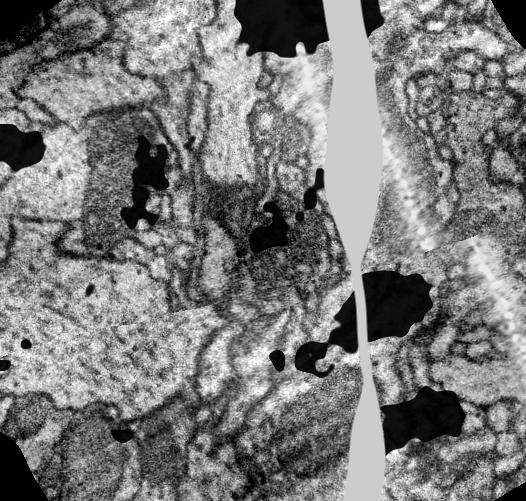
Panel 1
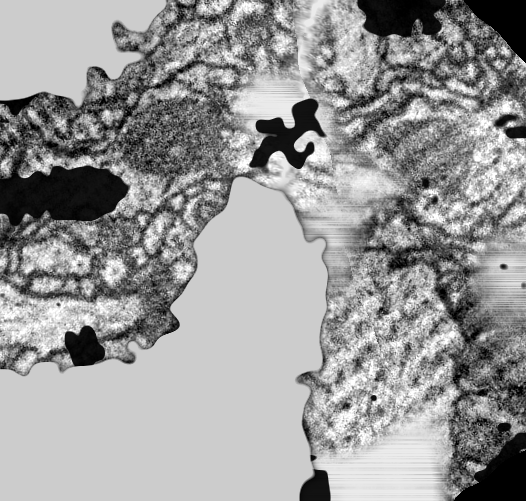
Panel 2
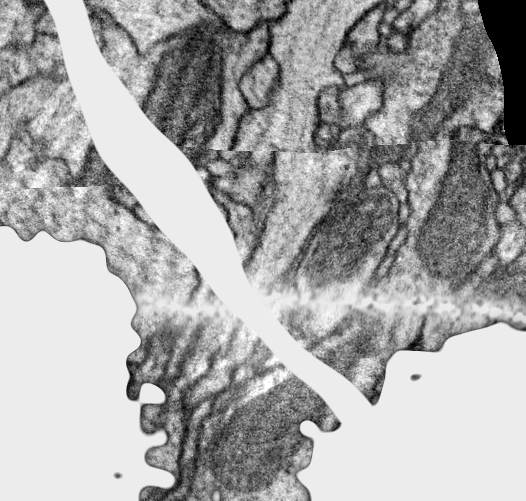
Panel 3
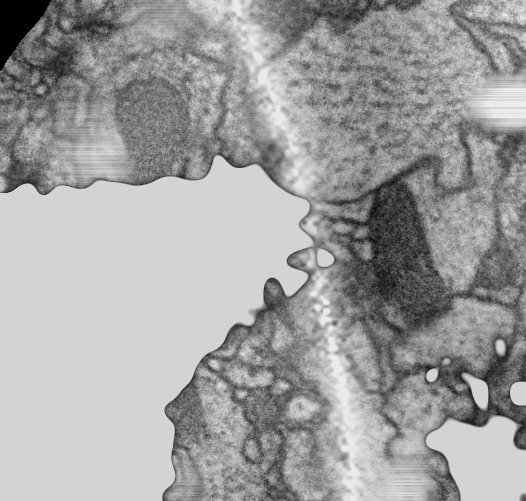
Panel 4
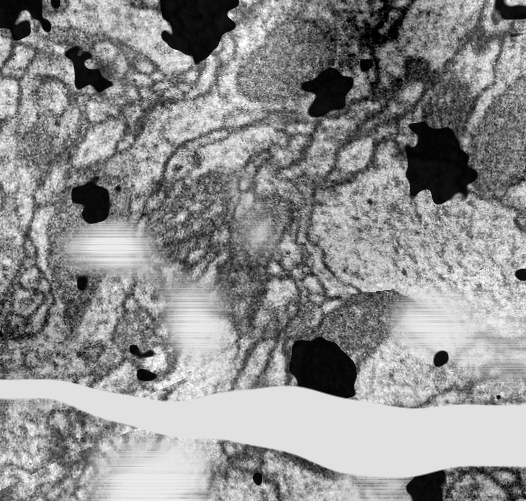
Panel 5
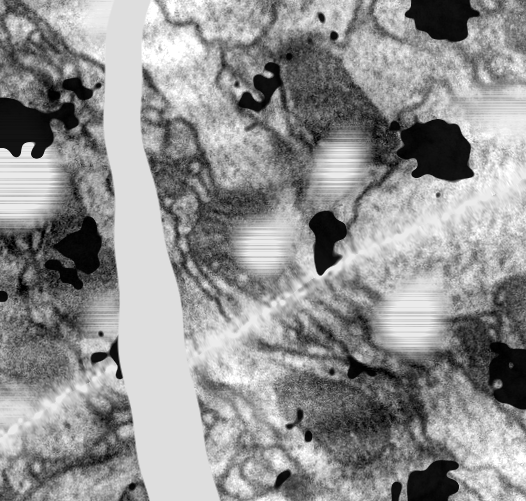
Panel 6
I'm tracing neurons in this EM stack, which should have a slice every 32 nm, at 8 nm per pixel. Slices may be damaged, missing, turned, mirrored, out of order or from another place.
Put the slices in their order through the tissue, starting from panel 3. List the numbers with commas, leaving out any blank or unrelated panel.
3, 6, 1, 5, 4, 2

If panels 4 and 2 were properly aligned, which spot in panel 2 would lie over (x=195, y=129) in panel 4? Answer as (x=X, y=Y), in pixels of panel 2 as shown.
(x=411, y=191)

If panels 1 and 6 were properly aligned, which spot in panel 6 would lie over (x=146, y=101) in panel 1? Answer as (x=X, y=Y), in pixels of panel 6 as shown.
(x=277, y=56)

